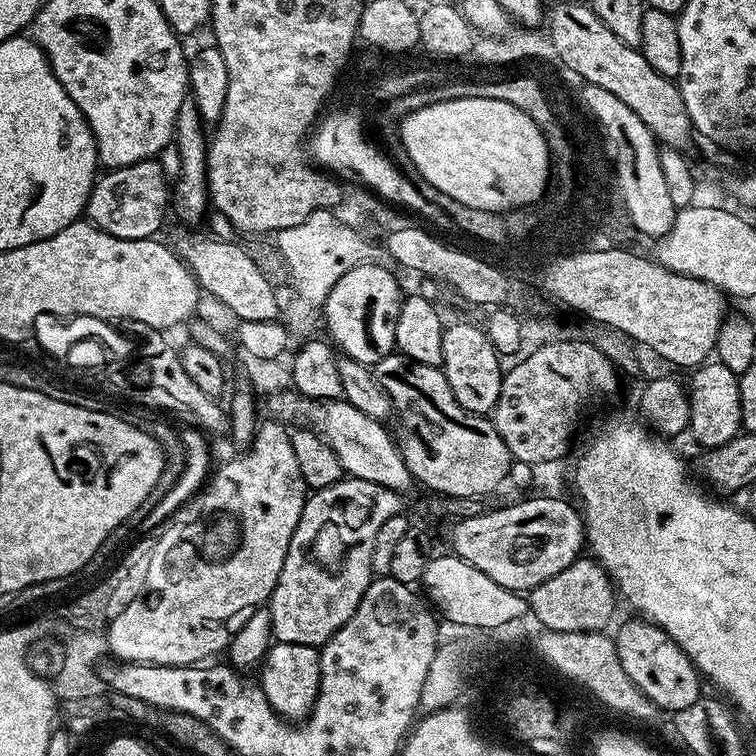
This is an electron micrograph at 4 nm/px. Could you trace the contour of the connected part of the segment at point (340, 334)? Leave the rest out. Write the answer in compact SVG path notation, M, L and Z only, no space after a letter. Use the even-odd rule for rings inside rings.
M370 263L356 265L342 274L325 300L322 324L328 327L331 343L343 355L367 366L375 366L382 358L393 355L402 303L400 283L389 270Z

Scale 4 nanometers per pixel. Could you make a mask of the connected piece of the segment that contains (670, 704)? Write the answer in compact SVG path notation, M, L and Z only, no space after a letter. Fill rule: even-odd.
M643 618L631 619L614 632L618 662L630 676L630 682L634 682L634 686L638 686L638 690L642 690L642 694L646 694L657 709L664 711L665 708L668 714L693 705L702 696L702 677L692 664L692 659L657 624Z

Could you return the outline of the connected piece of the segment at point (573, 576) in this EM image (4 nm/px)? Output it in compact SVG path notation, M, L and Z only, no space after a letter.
M579 558L561 573L546 579L530 592L530 612L541 629L549 632L599 632L607 629L612 611L618 605L614 585L595 559Z

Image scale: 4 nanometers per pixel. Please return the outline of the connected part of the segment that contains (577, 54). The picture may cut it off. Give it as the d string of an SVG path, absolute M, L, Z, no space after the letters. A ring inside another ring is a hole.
M587 3L556 4L549 16L547 13L546 24L547 20L546 35L570 70L574 70L583 81L602 86L602 90L610 90L614 98L622 98L622 102L642 118L661 145L687 149L694 129L675 79L658 74L658 70L646 62L639 47L622 42L622 38L606 27Z

